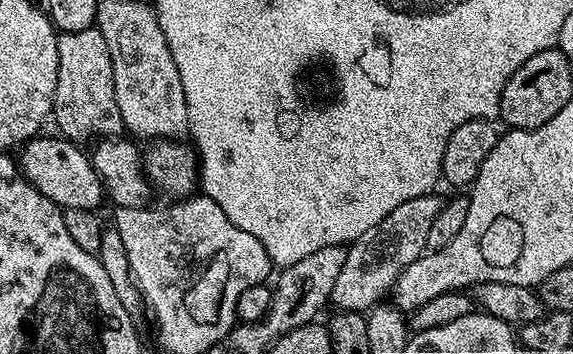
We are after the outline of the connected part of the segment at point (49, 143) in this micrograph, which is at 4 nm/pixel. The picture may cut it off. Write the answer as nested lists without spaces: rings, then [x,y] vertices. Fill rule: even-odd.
[[[38,135],[32,137],[20,146],[19,168],[23,176],[34,185],[47,199],[60,205],[62,210],[69,208],[83,208],[87,210],[96,210],[96,205],[100,201],[106,200],[105,188],[99,179],[99,175],[93,166],[92,156],[85,153],[80,144],[76,141],[70,141],[60,135],[45,137]]]

